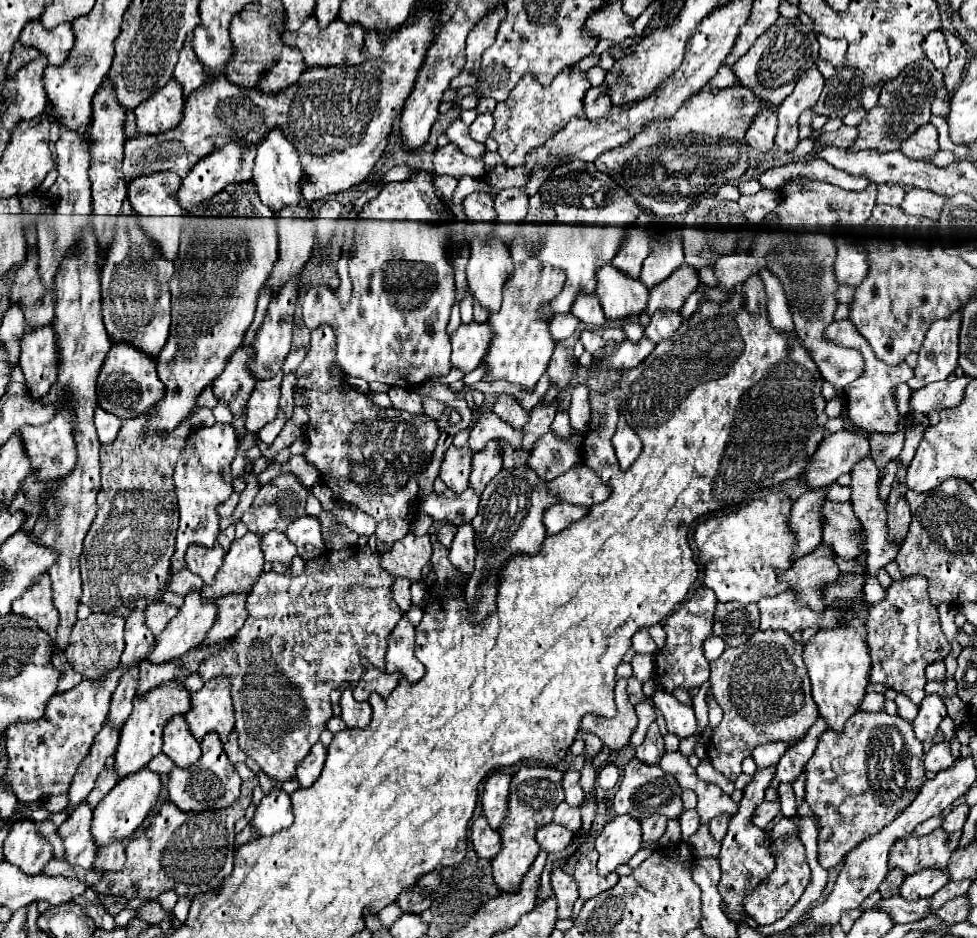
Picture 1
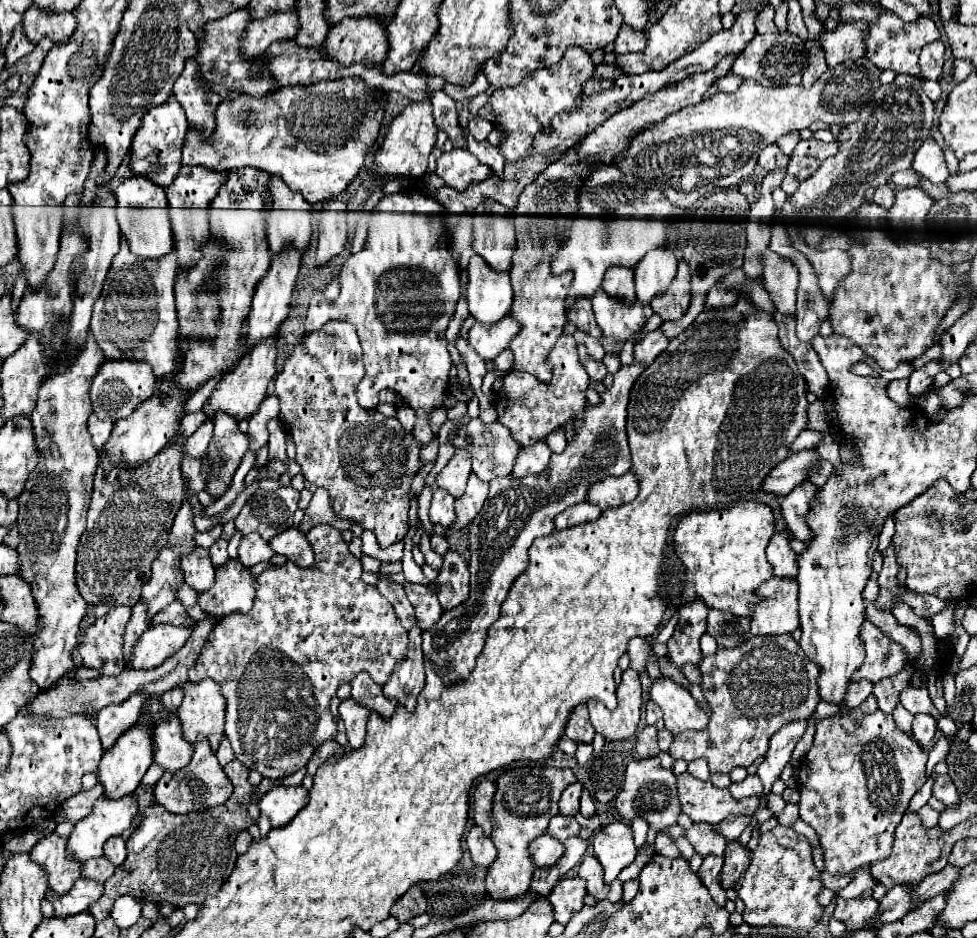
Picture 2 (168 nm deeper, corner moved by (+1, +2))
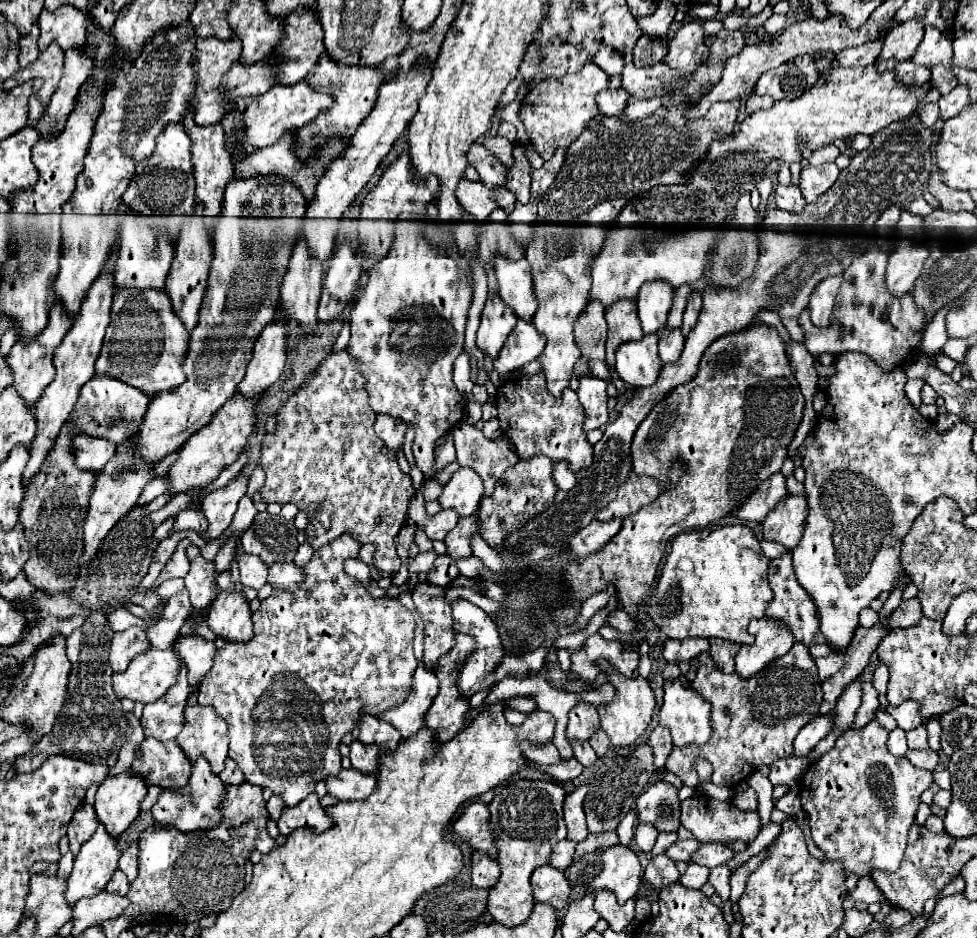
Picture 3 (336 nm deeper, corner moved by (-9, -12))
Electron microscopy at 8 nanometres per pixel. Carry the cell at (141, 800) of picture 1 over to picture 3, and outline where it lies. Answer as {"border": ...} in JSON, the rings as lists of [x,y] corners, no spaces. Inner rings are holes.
{"border":[[[100,824],[94,836],[82,844],[80,854],[74,860],[66,888],[68,902],[74,904],[80,898],[102,892],[118,868],[116,864],[120,854],[122,850],[118,848],[118,838],[112,838],[106,826]]]}

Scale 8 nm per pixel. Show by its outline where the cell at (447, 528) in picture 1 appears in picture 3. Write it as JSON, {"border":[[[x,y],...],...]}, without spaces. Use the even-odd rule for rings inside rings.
{"border":[[[442,554],[436,558],[434,566],[428,570],[428,582],[436,584],[436,586],[446,586],[450,580],[454,580],[458,576],[458,568],[456,564],[448,558],[448,554]]]}

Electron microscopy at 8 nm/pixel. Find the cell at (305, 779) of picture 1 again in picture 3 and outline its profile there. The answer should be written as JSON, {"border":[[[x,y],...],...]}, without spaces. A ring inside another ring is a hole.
{"border":[[[354,768],[340,770],[338,776],[326,778],[328,794],[338,800],[362,800],[376,788],[376,774],[362,774]]]}

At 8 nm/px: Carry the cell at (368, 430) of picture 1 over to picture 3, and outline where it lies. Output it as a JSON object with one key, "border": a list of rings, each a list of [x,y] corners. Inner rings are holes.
{"border":[[[348,348],[340,350],[340,352],[332,352],[328,354],[328,358],[318,366],[318,372],[316,374],[310,374],[310,378],[306,378],[305,386],[296,390],[288,402],[282,406],[282,410],[276,414],[276,424],[278,424],[278,430],[276,434],[268,434],[262,442],[262,458],[260,458],[260,464],[266,472],[266,482],[260,490],[264,502],[294,502],[298,508],[306,508],[310,512],[310,518],[312,518],[312,512],[316,508],[320,508],[320,512],[316,514],[314,520],[310,520],[310,528],[306,528],[308,532],[308,542],[314,550],[318,550],[320,546],[336,540],[338,536],[342,536],[344,532],[350,532],[360,544],[374,544],[376,546],[376,552],[374,552],[374,566],[380,568],[380,570],[398,570],[402,566],[402,560],[398,558],[396,554],[396,538],[398,538],[398,532],[404,524],[404,518],[408,514],[408,504],[412,500],[412,496],[416,494],[414,486],[412,486],[412,478],[410,474],[404,474],[398,466],[398,460],[396,456],[384,446],[384,442],[378,438],[378,434],[374,432],[374,420],[376,420],[376,414],[372,412],[372,408],[368,406],[368,394],[366,394],[366,378],[364,374],[360,372],[360,362],[348,352]]]}

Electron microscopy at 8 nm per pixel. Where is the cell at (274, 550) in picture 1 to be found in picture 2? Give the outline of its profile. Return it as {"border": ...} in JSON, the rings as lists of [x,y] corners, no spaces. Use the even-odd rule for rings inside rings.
{"border":[[[254,532],[254,534],[242,536],[242,542],[238,546],[238,560],[242,566],[252,568],[260,562],[268,562],[272,556],[274,556],[272,548],[268,546],[266,540],[260,538],[260,534]]]}

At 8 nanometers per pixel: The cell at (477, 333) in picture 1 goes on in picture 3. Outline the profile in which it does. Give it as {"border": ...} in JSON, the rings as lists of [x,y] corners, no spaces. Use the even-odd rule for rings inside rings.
{"border":[[[522,320],[516,324],[516,328],[508,336],[506,344],[502,346],[500,354],[496,356],[494,370],[500,376],[510,374],[510,372],[518,370],[520,366],[524,366],[526,362],[536,360],[544,346],[546,346],[546,338],[542,334],[538,334],[538,330],[530,322]]]}

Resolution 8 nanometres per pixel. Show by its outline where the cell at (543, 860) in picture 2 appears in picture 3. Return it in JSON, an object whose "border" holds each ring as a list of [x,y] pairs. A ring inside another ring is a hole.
{"border":[[[550,864],[538,866],[530,878],[534,888],[536,902],[548,902],[556,910],[562,910],[568,904],[570,894],[570,882],[564,876],[564,870],[554,868]]]}

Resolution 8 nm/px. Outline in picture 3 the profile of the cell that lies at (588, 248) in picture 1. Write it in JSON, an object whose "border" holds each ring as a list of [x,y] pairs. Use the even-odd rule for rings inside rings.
{"border":[[[610,228],[602,250],[592,262],[590,298],[602,304],[612,304],[622,298],[636,298],[640,286],[648,280],[666,280],[674,288],[682,284],[696,284],[708,266],[708,252],[714,246],[714,228],[682,228],[680,232],[664,230],[664,234],[650,228]]]}

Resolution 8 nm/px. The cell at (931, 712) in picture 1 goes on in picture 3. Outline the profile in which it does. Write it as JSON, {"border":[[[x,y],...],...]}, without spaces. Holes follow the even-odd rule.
{"border":[[[918,726],[914,730],[910,730],[906,734],[908,738],[908,748],[920,748],[920,750],[926,750],[928,748],[928,732],[924,726]]]}

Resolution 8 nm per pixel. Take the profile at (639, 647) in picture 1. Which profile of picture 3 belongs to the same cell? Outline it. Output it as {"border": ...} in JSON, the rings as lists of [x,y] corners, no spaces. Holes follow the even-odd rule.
{"border":[[[734,524],[722,528],[702,528],[698,532],[684,532],[674,538],[672,550],[662,566],[662,574],[658,586],[652,588],[646,598],[646,612],[658,624],[658,628],[676,640],[684,638],[724,638],[738,644],[750,644],[754,638],[748,634],[748,624],[752,618],[762,618],[766,606],[772,600],[772,592],[766,580],[770,558],[762,554],[760,540],[750,526]]]}

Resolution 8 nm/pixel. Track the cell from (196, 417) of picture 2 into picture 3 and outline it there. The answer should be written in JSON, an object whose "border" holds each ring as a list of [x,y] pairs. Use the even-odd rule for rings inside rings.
{"border":[[[167,474],[151,480],[144,488],[142,494],[138,498],[136,505],[142,506],[150,503],[156,497],[162,495],[166,490],[168,481]]]}

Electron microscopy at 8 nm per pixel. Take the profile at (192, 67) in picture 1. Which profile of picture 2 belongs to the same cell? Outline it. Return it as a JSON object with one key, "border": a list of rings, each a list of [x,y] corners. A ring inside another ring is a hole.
{"border":[[[190,58],[186,62],[184,72],[174,84],[174,96],[178,104],[184,108],[190,128],[200,132],[202,136],[212,136],[214,132],[214,110],[218,102],[222,100],[218,94],[212,94],[206,90],[204,80],[198,76],[198,66],[196,60]]]}

